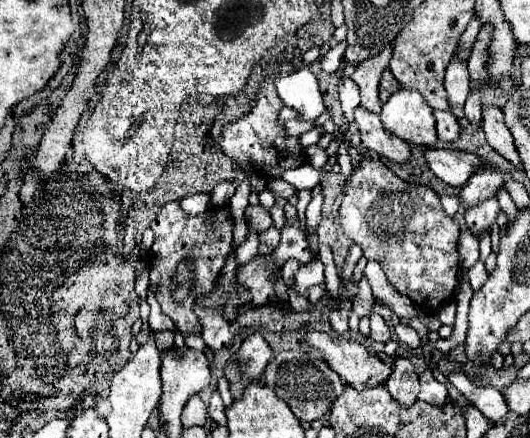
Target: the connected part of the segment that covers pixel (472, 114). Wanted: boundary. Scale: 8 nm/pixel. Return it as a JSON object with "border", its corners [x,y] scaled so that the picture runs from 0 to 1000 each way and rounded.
{"border":[[[900,203],[889,208],[877,231],[877,267],[885,281],[908,276],[908,221],[911,221],[911,203]]]}

